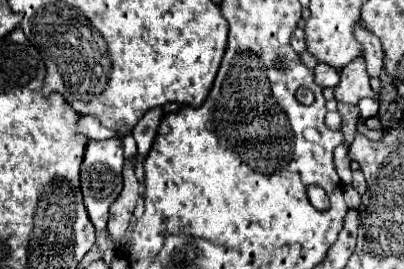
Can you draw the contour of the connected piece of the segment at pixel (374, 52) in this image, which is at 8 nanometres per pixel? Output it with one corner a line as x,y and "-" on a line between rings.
358,28
356,30
356,38
360,40
360,44
364,46
362,56
366,58
366,66
368,66
368,74
372,78
378,78
384,70
384,50
382,44
376,36
372,36
372,32
368,32
366,28

